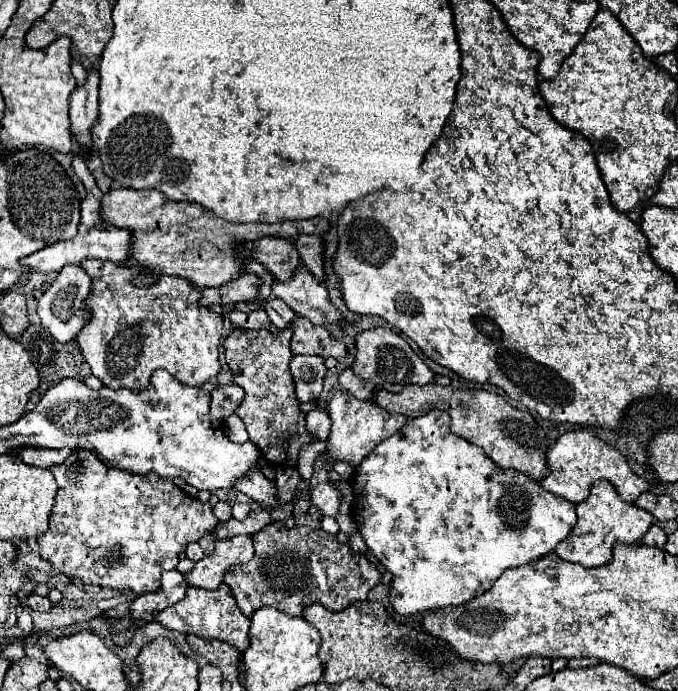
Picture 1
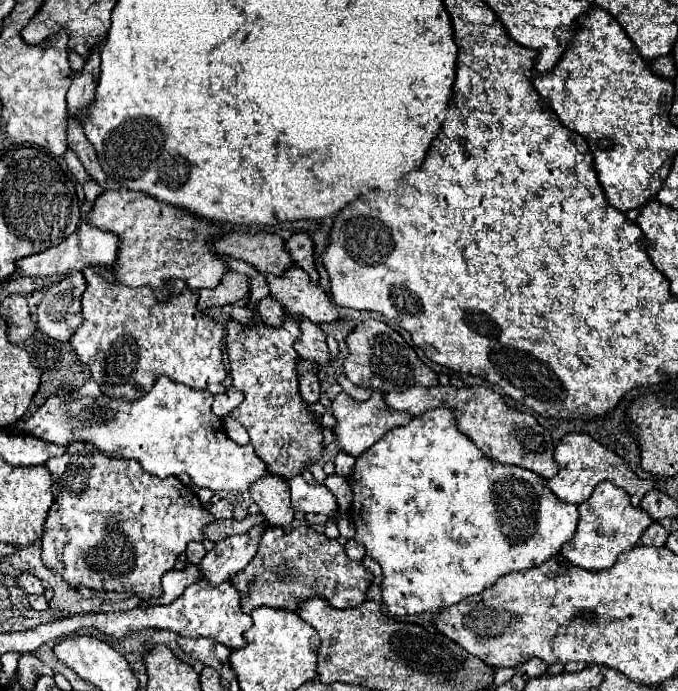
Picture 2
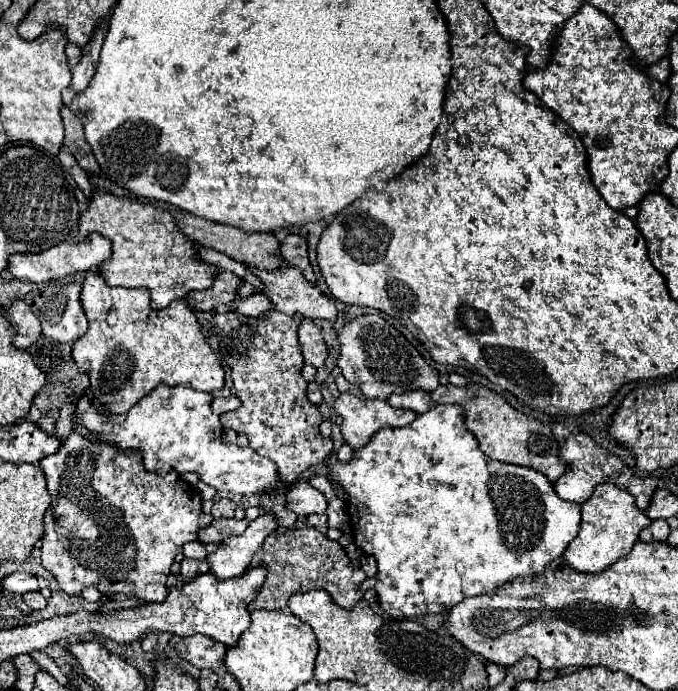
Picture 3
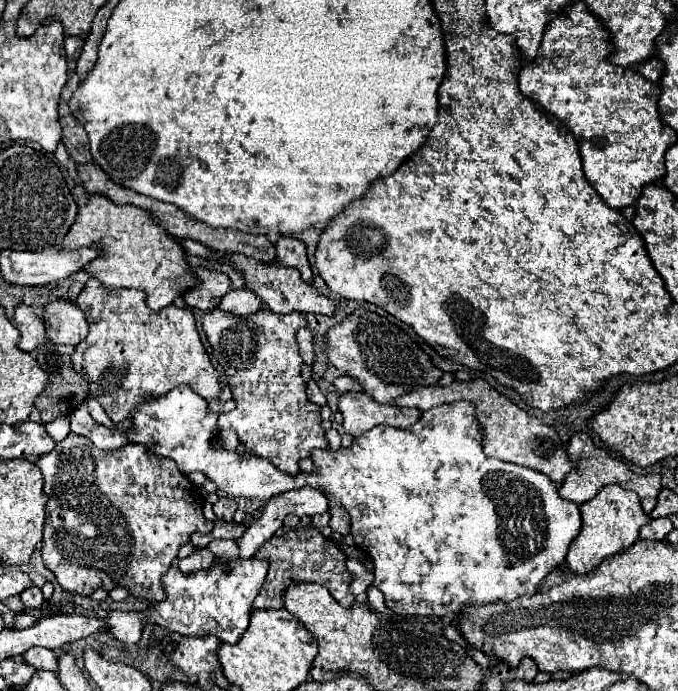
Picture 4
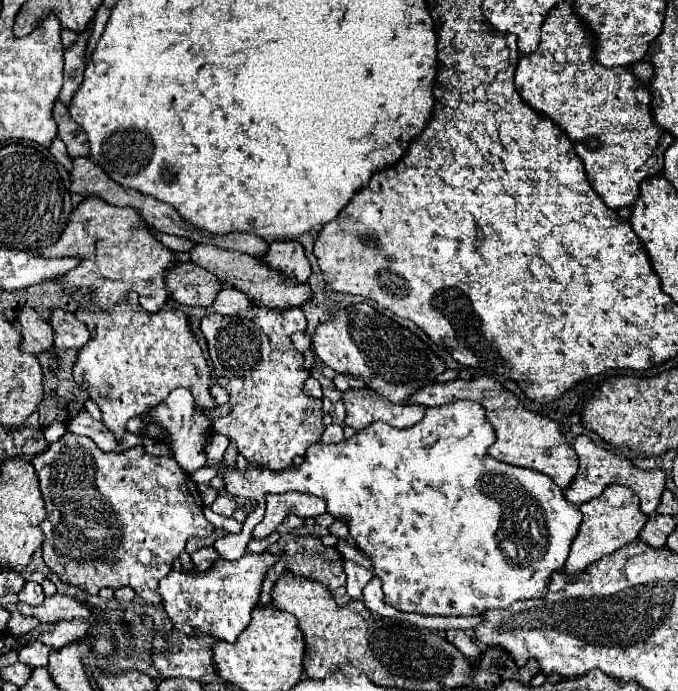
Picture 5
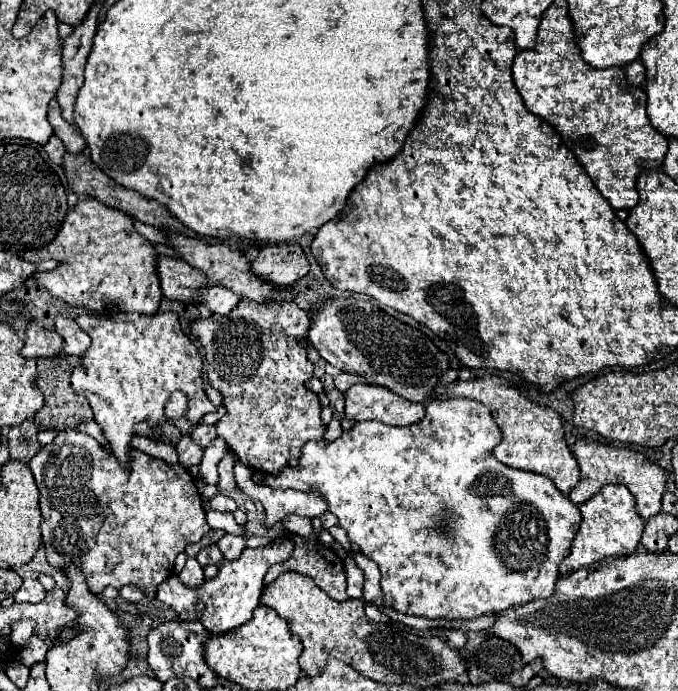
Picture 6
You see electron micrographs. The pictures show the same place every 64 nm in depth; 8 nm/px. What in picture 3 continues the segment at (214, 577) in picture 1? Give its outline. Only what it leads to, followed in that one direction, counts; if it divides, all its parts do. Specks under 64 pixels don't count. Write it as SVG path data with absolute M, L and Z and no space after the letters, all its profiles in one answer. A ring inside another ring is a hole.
M262 512L254 522L250 522L250 526L246 528L244 534L226 538L218 546L216 552L206 556L210 572L220 580L240 576L248 568L256 550L262 546L264 538L270 532L274 532L276 526L278 524L276 524L274 514L264 514Z

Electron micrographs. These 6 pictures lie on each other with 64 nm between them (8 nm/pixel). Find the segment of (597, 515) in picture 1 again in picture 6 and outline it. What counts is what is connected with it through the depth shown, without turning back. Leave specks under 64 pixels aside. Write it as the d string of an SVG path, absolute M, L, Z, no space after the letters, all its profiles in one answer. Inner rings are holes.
M608 484L598 494L594 494L586 504L580 504L582 524L572 540L570 556L560 564L560 574L568 576L582 566L592 566L608 556L622 556L636 550L640 534L644 530L644 520L636 512L636 502L632 492L622 484Z

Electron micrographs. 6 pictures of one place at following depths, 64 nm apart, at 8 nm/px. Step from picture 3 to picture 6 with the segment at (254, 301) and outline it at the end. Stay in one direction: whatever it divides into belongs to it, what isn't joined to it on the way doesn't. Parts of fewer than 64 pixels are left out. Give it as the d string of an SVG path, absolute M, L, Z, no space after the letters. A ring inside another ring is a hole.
M210 286L202 290L202 306L210 308L214 314L228 314L242 298L234 294L232 290L226 290L224 286Z

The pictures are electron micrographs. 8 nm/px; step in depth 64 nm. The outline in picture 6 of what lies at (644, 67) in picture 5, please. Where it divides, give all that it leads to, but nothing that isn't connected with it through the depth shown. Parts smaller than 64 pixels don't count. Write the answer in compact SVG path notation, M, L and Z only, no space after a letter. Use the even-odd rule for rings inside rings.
M640 60L632 62L632 64L626 68L626 78L628 78L628 82L630 82L632 86L642 86L642 82L644 82L644 78L646 78L646 68L644 68L644 64L642 64Z

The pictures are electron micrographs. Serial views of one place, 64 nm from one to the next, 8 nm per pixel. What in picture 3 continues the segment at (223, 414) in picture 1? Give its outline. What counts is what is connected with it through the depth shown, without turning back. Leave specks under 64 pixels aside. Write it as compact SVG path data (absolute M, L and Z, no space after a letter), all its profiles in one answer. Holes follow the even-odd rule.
M232 394L232 396L228 396L228 398L214 398L214 402L212 402L212 412L214 414L226 414L226 412L230 412L230 410L236 410L240 406L240 398L236 396L236 394Z

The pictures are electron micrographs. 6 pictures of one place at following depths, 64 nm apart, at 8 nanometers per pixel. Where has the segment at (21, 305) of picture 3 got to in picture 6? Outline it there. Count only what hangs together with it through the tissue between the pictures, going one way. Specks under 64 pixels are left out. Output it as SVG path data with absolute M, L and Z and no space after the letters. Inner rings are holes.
M28 320L26 342L22 348L24 358L54 358L62 352L62 338L54 330L46 330L42 324Z

